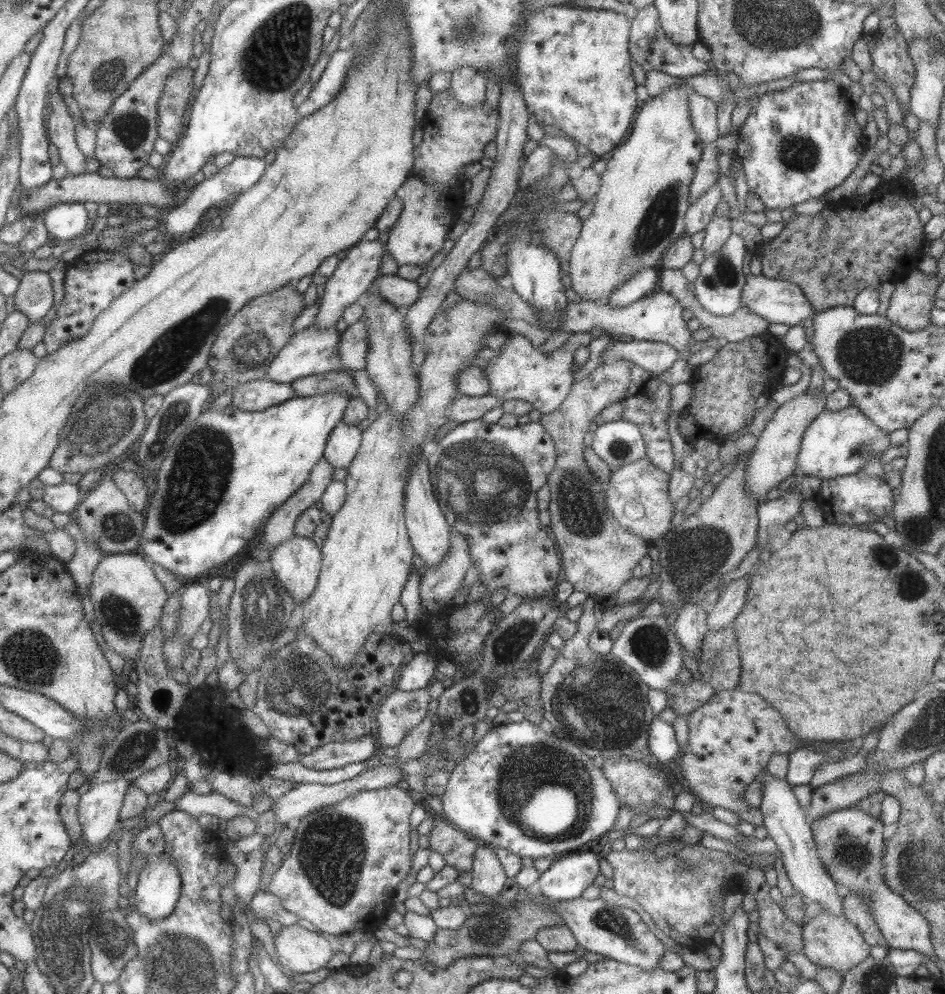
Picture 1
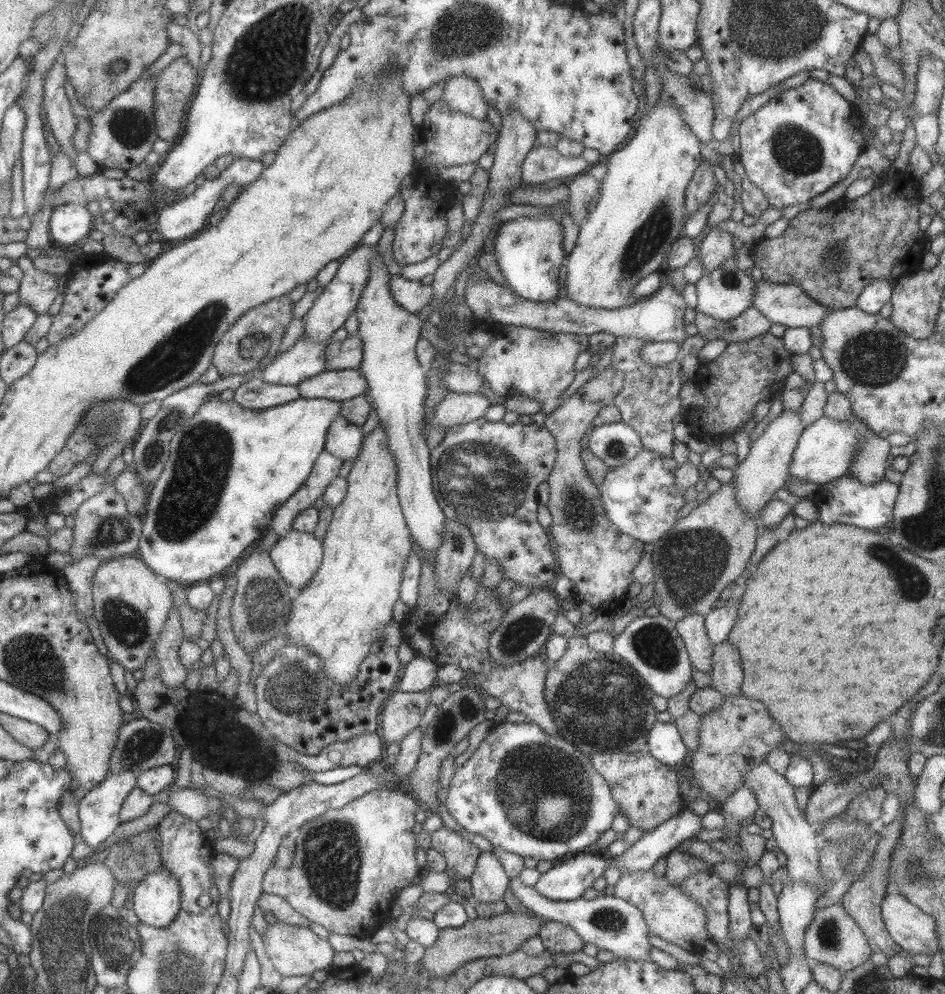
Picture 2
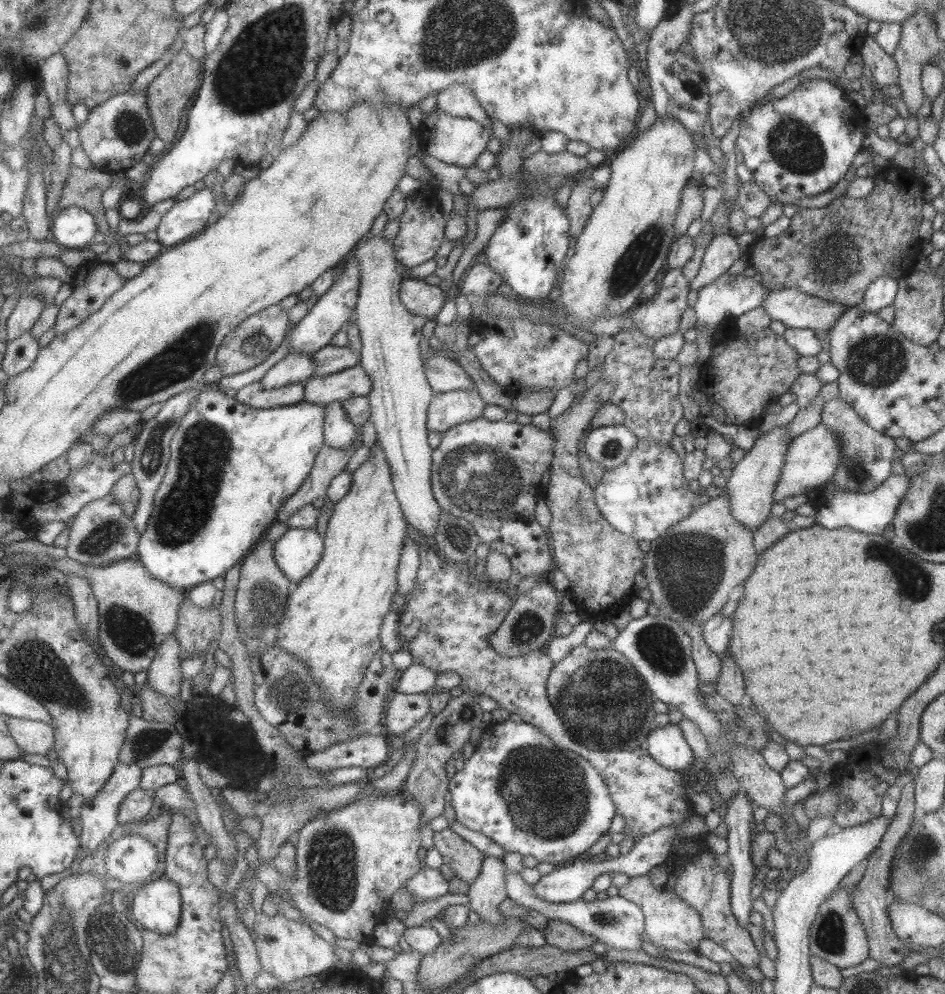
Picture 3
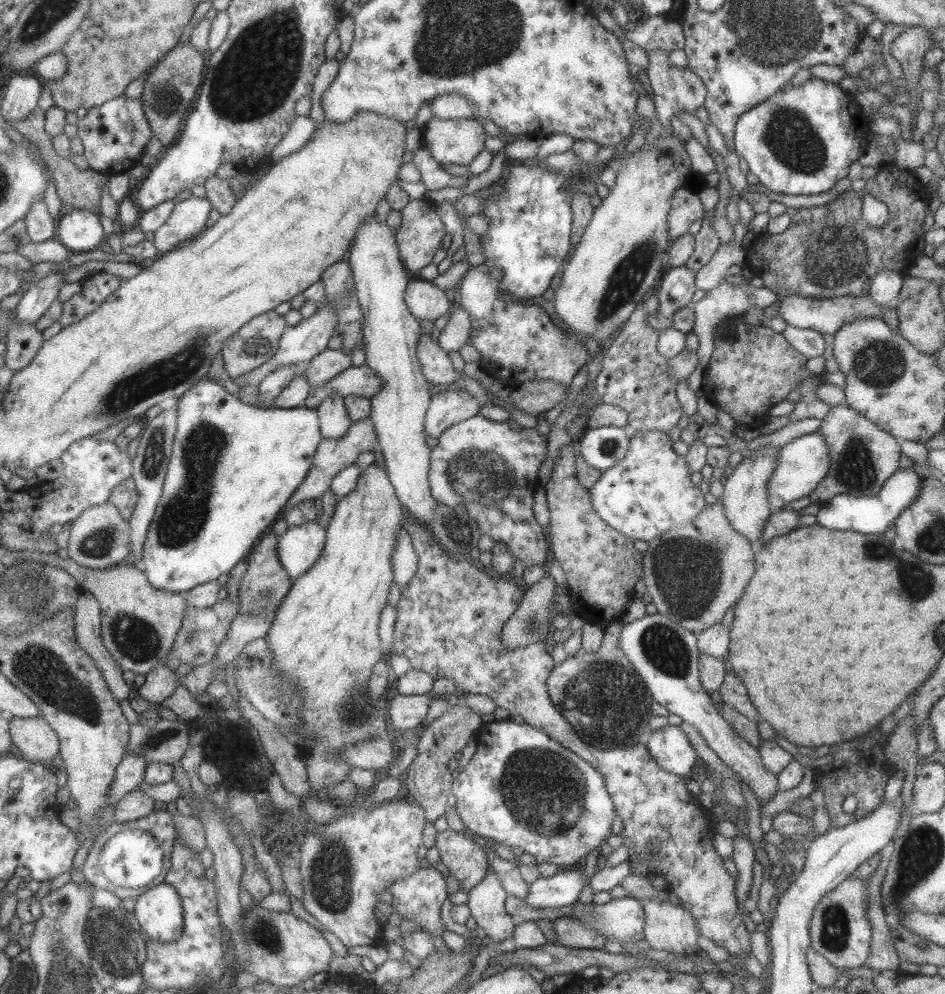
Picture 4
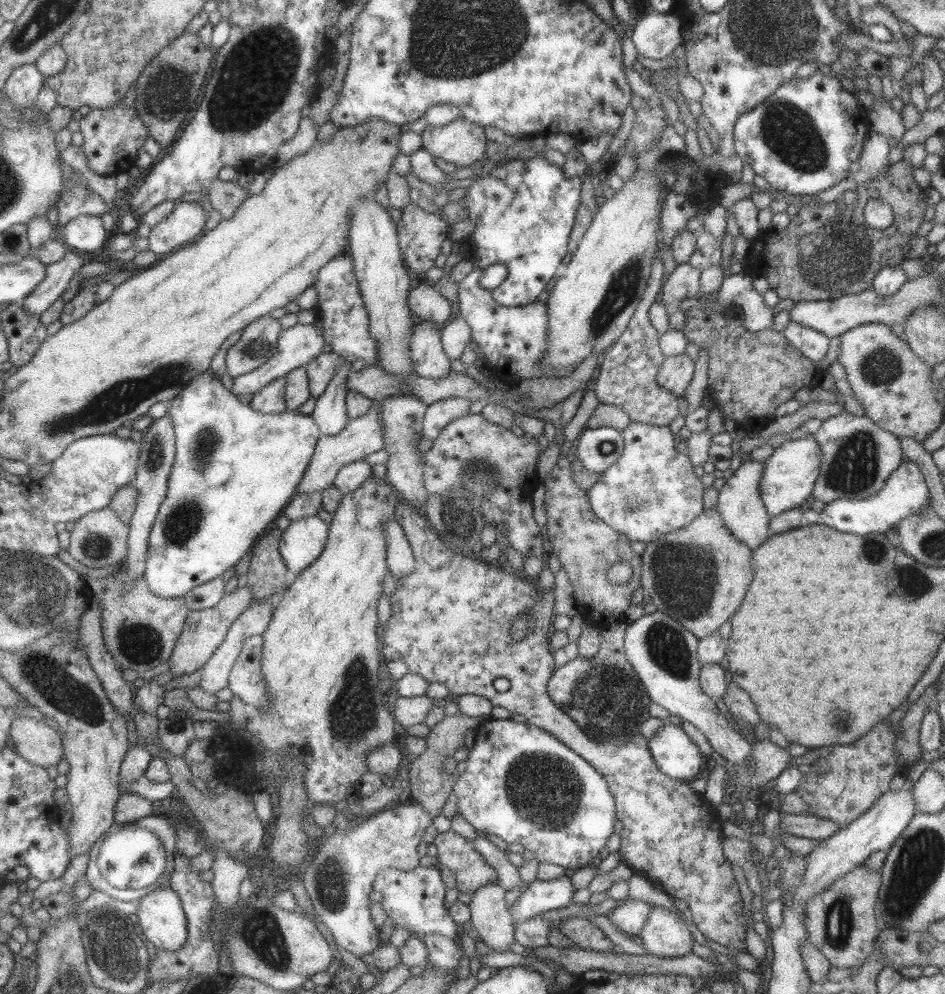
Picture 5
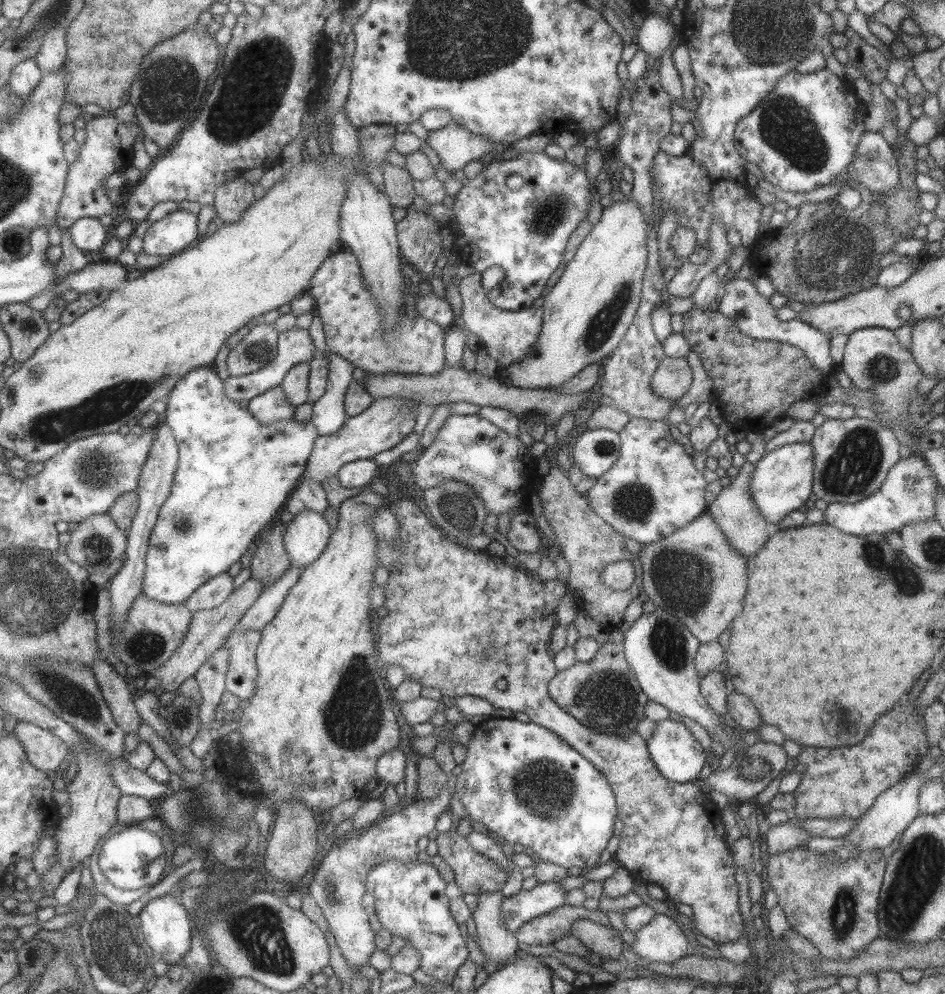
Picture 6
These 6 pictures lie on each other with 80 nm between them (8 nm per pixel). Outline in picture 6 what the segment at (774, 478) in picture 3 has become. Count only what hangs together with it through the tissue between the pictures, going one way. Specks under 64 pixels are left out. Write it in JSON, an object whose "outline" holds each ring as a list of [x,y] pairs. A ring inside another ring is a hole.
{"outline":[[[746,461],[739,468],[737,476],[725,488],[721,488],[717,498],[707,506],[707,511],[705,511],[713,517],[719,530],[726,536],[727,542],[736,551],[743,553],[743,556],[751,556],[751,554],[758,552],[771,534],[767,529],[769,526],[768,522],[761,516],[759,510],[757,510],[749,492],[753,468],[753,464]]]}

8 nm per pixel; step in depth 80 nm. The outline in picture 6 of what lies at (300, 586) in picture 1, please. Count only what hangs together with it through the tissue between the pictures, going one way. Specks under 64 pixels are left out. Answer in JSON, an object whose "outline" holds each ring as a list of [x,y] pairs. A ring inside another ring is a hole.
{"outline":[[[304,511],[286,525],[283,546],[291,565],[305,568],[323,552],[329,540],[329,526],[321,513]]]}

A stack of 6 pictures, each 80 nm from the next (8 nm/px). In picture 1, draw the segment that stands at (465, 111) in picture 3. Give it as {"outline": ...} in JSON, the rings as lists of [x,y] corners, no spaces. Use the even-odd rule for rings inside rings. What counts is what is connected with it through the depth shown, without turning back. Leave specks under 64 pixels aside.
{"outline":[[[473,67],[455,69],[449,82],[448,96],[459,104],[476,107],[484,103],[486,78]]]}

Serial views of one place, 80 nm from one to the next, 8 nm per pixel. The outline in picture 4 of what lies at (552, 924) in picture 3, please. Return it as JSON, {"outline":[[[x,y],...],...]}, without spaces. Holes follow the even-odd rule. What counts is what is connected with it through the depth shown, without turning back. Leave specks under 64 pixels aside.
{"outline":[[[568,917],[557,918],[552,921],[555,933],[555,944],[575,949],[601,949],[607,939],[599,935],[593,928],[583,925]]]}

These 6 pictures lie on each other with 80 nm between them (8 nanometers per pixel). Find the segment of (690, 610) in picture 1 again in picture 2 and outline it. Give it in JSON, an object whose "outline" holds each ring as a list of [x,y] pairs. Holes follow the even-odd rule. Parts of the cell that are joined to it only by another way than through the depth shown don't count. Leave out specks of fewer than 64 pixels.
{"outline":[[[687,613],[675,622],[675,628],[683,641],[692,666],[701,672],[709,672],[711,668],[711,649],[713,643],[708,639],[704,616]]]}

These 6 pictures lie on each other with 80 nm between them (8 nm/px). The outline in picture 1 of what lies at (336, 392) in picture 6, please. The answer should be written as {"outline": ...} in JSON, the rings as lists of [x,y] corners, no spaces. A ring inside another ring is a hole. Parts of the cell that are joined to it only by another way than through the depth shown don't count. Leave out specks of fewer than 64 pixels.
{"outline":[[[339,421],[327,438],[323,459],[327,459],[333,465],[333,469],[347,470],[359,450],[361,438],[361,430]]]}

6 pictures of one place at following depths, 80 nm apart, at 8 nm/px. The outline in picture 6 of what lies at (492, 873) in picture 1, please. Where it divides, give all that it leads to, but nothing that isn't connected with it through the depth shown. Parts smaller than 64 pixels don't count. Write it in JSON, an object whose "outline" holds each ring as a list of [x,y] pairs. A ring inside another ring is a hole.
{"outline":[[[500,890],[479,893],[477,906],[472,913],[477,934],[477,946],[486,959],[486,965],[481,970],[486,974],[498,970],[498,963],[507,961],[518,952],[514,934],[507,932],[507,927],[501,922],[503,898]]]}

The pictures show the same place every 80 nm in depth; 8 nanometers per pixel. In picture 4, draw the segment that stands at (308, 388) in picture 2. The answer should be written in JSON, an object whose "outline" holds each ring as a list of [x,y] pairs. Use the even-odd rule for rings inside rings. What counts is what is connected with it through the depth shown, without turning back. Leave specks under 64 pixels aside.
{"outline":[[[364,364],[360,366],[349,366],[345,370],[336,374],[330,381],[324,385],[310,386],[307,398],[304,400],[304,406],[307,408],[316,408],[334,392],[341,398],[354,394],[364,396],[370,399],[382,387],[382,382],[370,368]]]}

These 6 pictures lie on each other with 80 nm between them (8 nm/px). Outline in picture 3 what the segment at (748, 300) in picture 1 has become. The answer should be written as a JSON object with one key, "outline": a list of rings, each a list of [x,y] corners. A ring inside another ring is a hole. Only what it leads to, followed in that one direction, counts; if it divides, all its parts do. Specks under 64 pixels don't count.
{"outline":[[[796,288],[768,289],[760,307],[771,320],[779,320],[786,328],[827,330],[835,319],[848,307],[838,302],[829,302],[797,291]]]}

